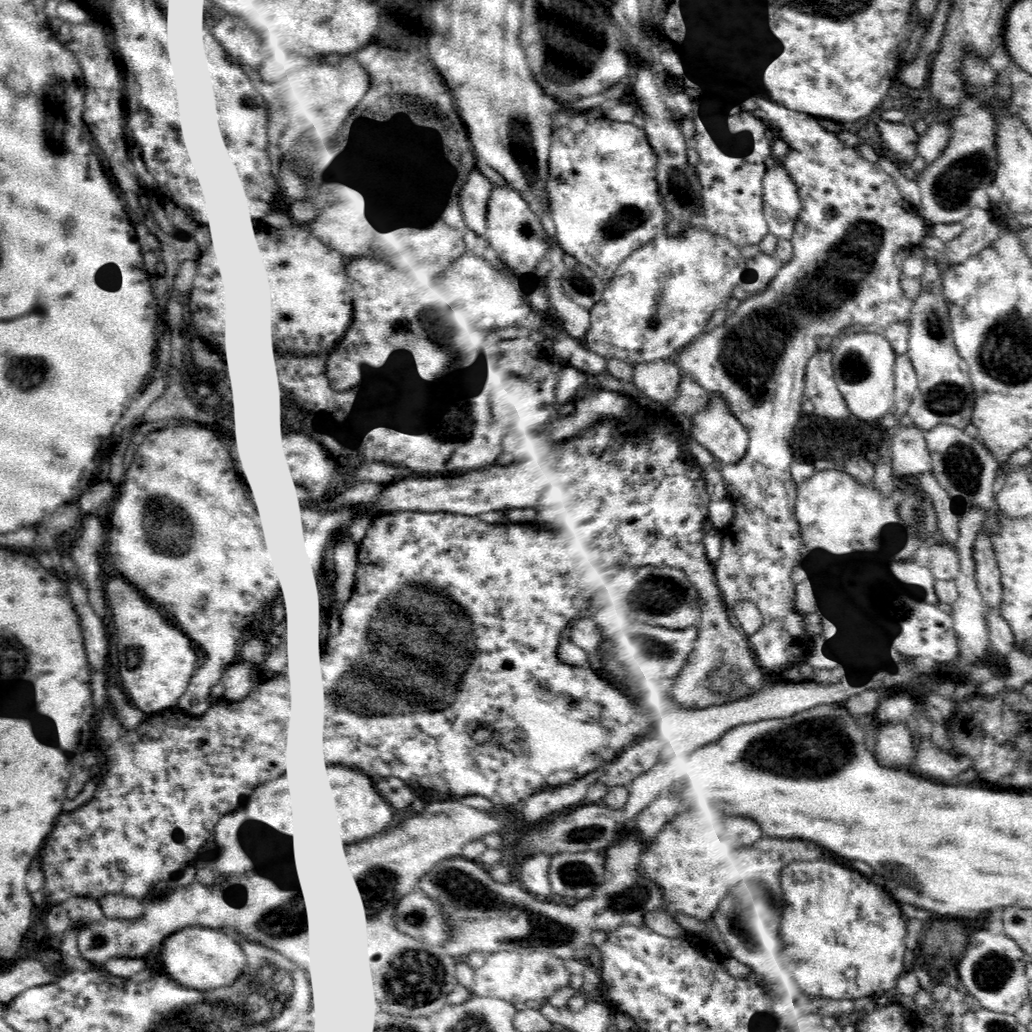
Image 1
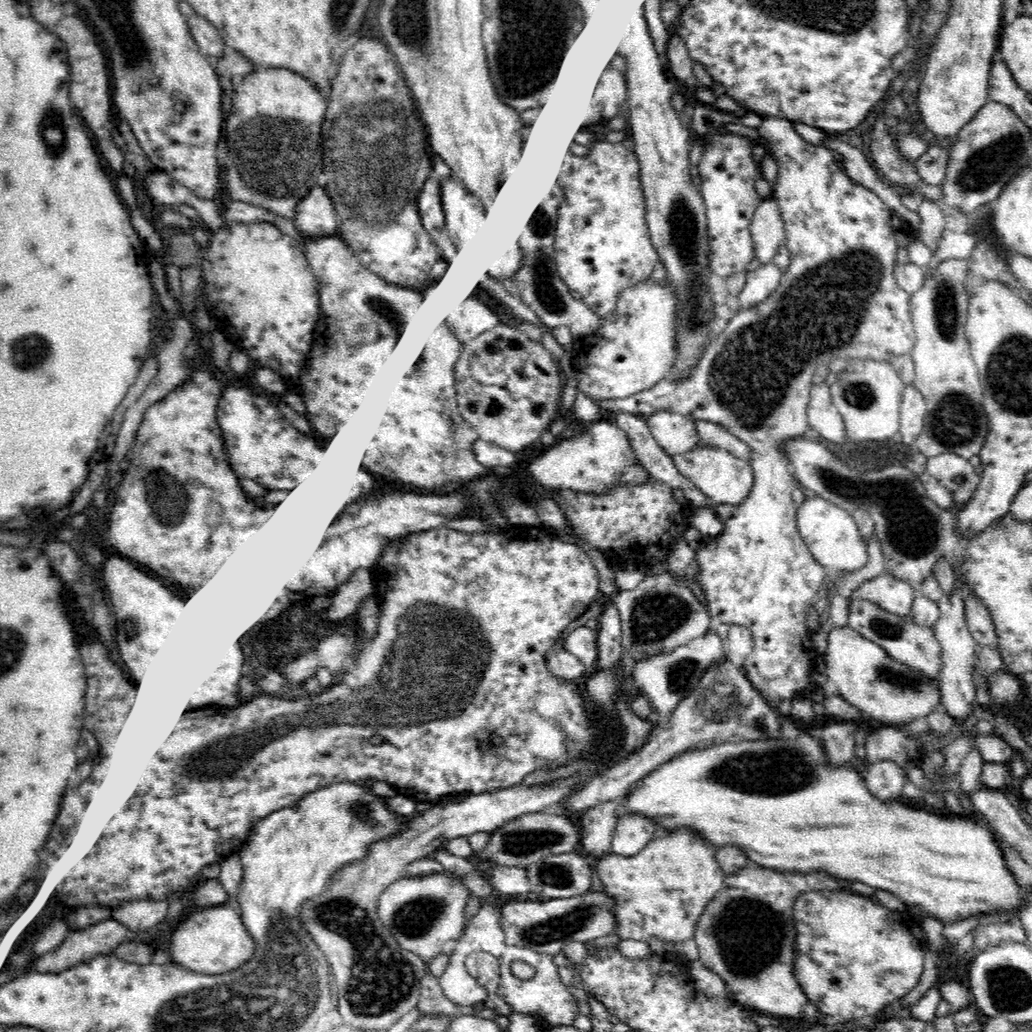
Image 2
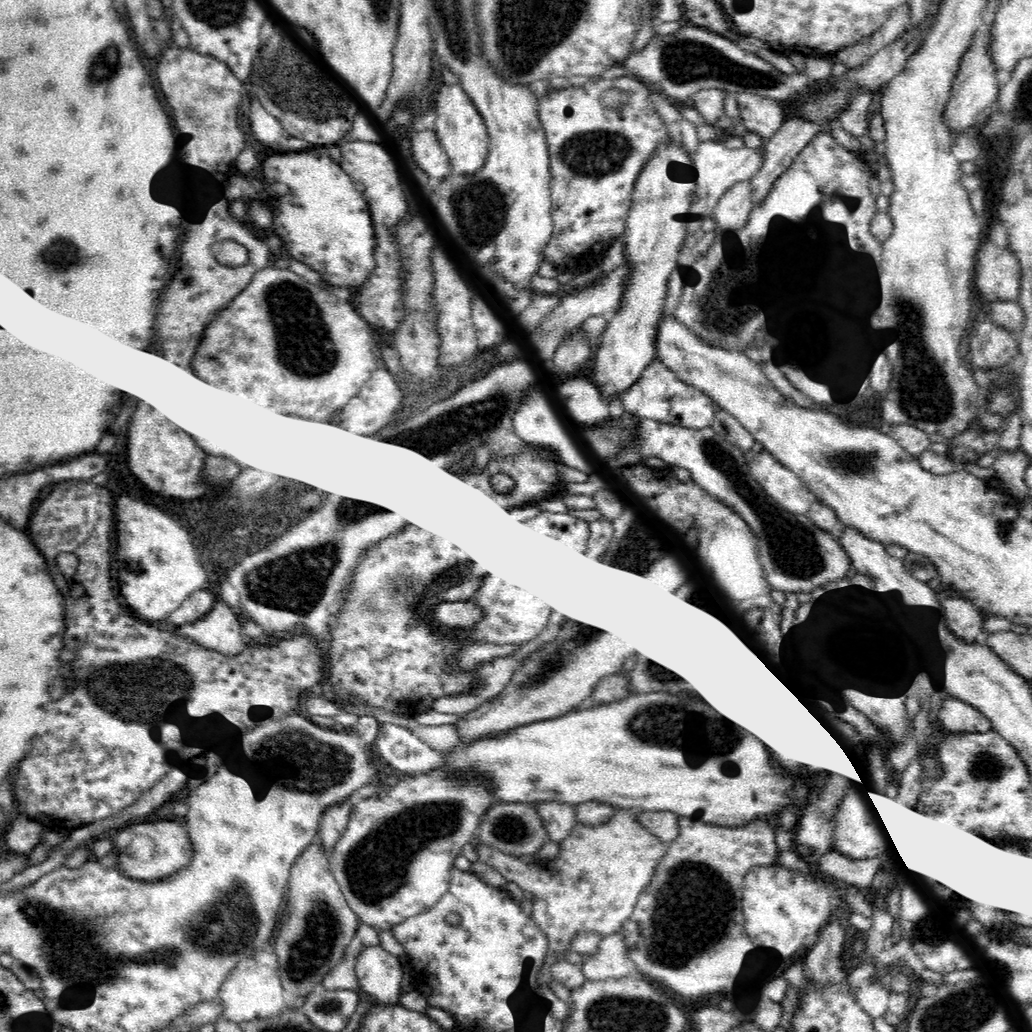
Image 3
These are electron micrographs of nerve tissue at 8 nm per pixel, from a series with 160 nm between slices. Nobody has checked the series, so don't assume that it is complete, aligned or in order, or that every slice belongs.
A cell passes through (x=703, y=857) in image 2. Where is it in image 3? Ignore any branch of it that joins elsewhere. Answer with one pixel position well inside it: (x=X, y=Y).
(x=592, y=887)

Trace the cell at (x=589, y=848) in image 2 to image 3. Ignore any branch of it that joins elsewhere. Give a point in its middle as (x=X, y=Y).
(x=560, y=820)

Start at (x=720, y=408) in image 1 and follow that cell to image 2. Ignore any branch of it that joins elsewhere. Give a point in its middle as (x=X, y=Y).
(x=728, y=480)

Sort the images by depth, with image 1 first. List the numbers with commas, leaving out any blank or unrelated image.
1, 2, 3

